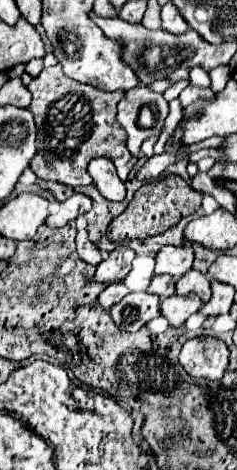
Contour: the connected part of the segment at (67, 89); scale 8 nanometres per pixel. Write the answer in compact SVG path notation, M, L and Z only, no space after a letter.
M60 63L44 69L28 85L28 89L32 91L30 111L34 111L34 121L38 127L38 155L30 161L30 167L40 179L60 181L70 187L90 185L92 177L86 171L90 159L108 157L114 161L118 177L126 181L128 173L136 165L136 157L132 157L126 149L126 135L122 135L122 129L114 119L116 105L126 91L108 93L68 79Z

